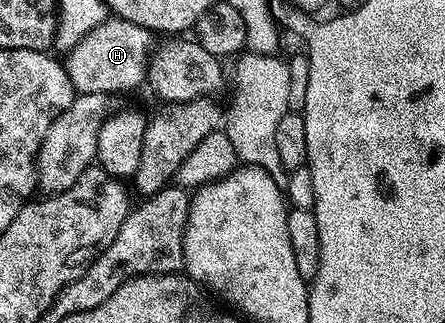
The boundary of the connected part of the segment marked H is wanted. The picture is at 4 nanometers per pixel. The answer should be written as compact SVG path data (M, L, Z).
M111 16L96 26L68 55L70 81L78 93L126 93L147 80L152 62L150 48L156 40L151 30Z

